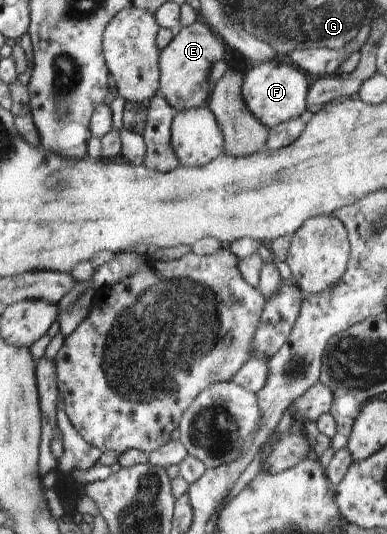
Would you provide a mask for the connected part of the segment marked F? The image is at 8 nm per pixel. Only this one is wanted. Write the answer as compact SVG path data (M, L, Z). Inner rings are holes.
M276 58L263 61L245 74L242 96L250 112L264 126L272 128L281 122L300 117L307 108L308 82L292 62Z

